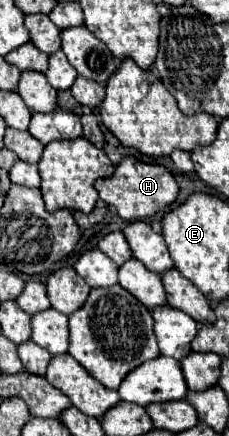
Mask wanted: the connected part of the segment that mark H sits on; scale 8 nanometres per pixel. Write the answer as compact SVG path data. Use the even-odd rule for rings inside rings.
M125 157L121 165L115 167L113 177L99 179L95 183L95 189L99 193L99 199L103 199L107 205L115 207L119 217L125 221L143 221L153 217L155 213L163 211L171 203L175 203L179 195L179 185L173 179L173 175L161 167L161 165L147 165L141 163L135 157Z

